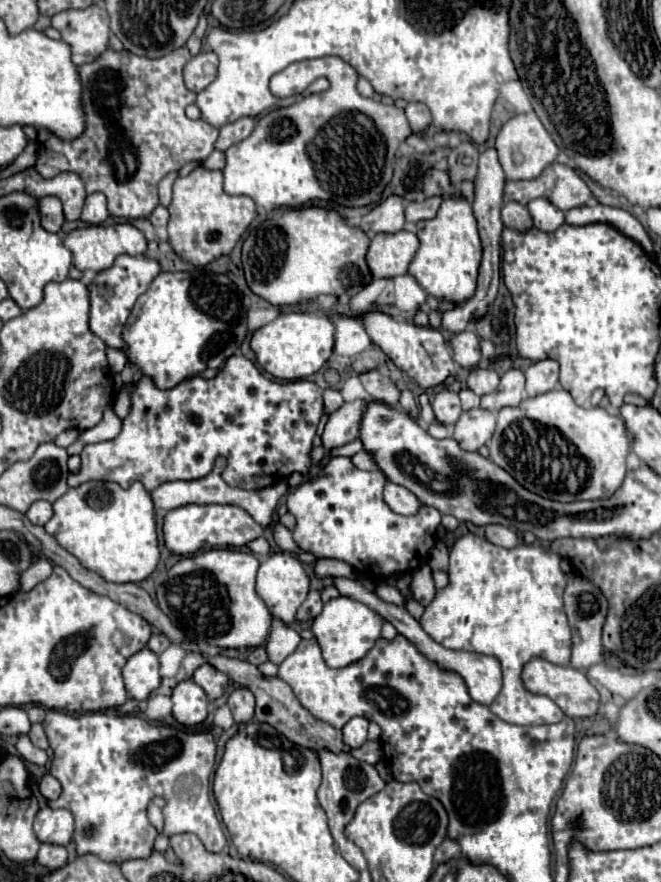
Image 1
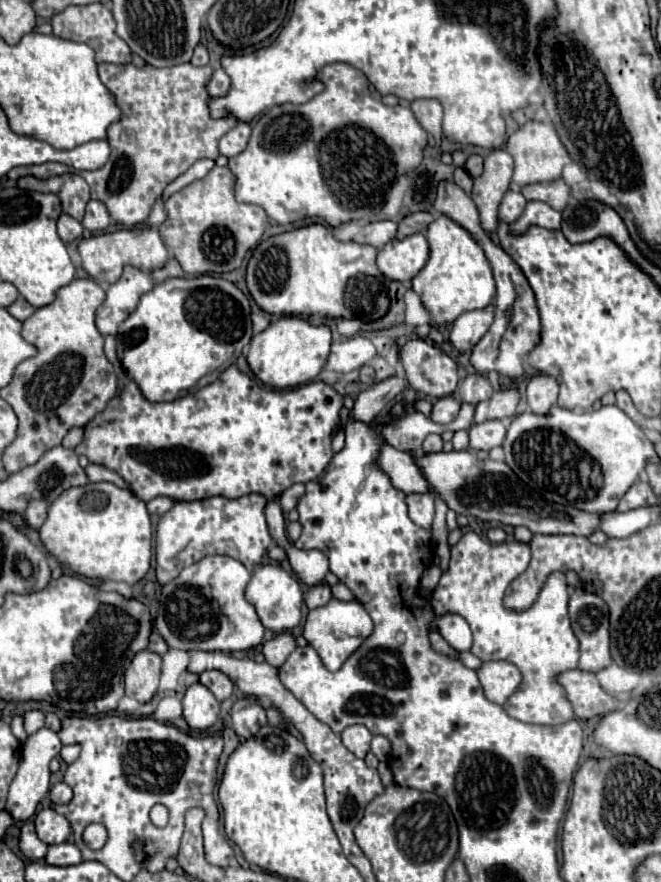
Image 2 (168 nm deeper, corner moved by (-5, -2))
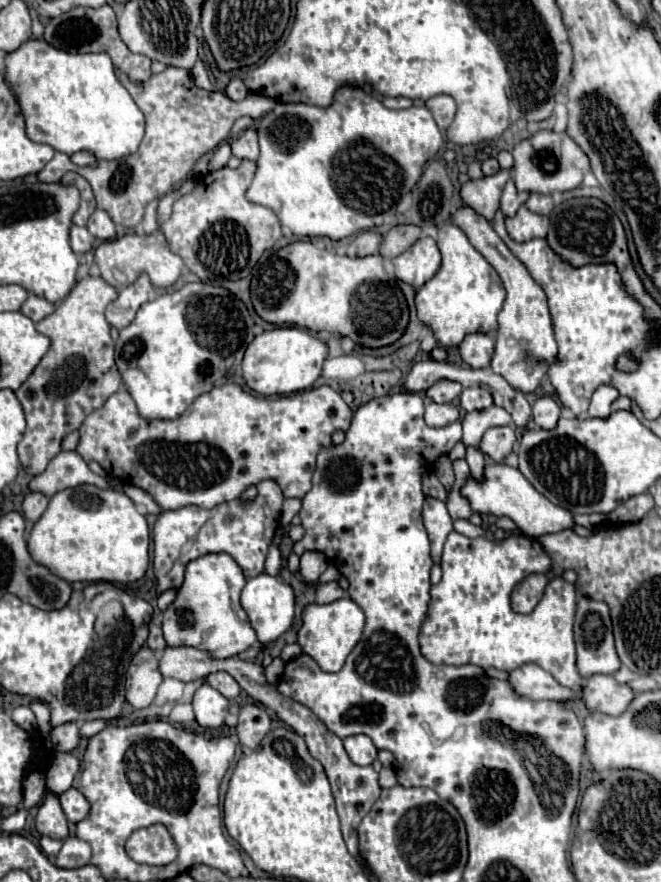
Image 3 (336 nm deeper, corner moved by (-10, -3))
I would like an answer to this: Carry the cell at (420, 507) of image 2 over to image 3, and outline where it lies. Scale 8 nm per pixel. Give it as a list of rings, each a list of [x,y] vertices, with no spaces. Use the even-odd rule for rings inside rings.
[[[426,498],[422,518],[424,518],[424,526],[426,526],[426,532],[428,532],[430,544],[432,544],[432,560],[438,564],[446,536],[454,530],[452,518],[446,510],[446,504],[436,500],[436,498]]]

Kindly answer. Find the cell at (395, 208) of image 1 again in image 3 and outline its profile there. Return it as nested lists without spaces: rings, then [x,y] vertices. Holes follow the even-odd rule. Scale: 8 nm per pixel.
[[[360,232],[350,246],[346,248],[346,256],[370,256],[378,254],[378,246],[382,242],[382,236],[378,232]]]

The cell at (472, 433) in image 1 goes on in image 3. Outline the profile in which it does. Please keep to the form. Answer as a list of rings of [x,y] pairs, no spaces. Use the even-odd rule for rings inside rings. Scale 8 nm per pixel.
[[[498,426],[498,428],[490,428],[482,442],[480,442],[480,450],[484,454],[488,454],[494,462],[502,462],[516,444],[516,430],[512,426]]]

